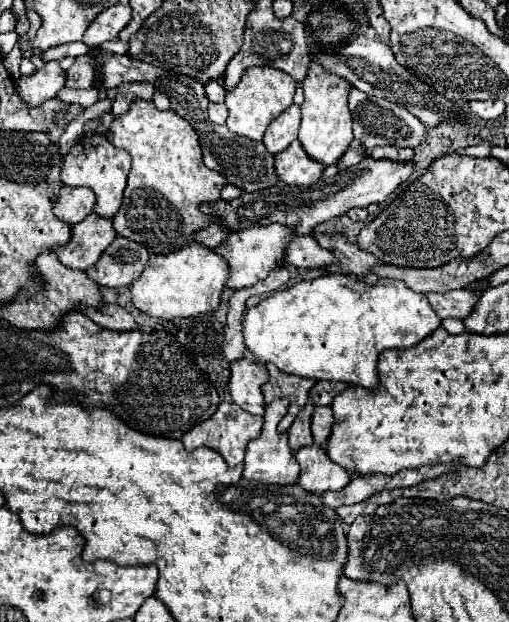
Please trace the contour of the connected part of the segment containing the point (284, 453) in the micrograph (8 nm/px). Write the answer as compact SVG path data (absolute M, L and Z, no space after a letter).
M276 399L270 405L266 405L264 413L264 427L260 437L252 439L246 447L246 457L244 457L244 479L258 481L258 483L274 483L274 485L296 485L300 477L300 465L296 463L294 455L290 453L288 447L288 437L278 435L276 425L278 421L286 415L288 409L288 399Z

